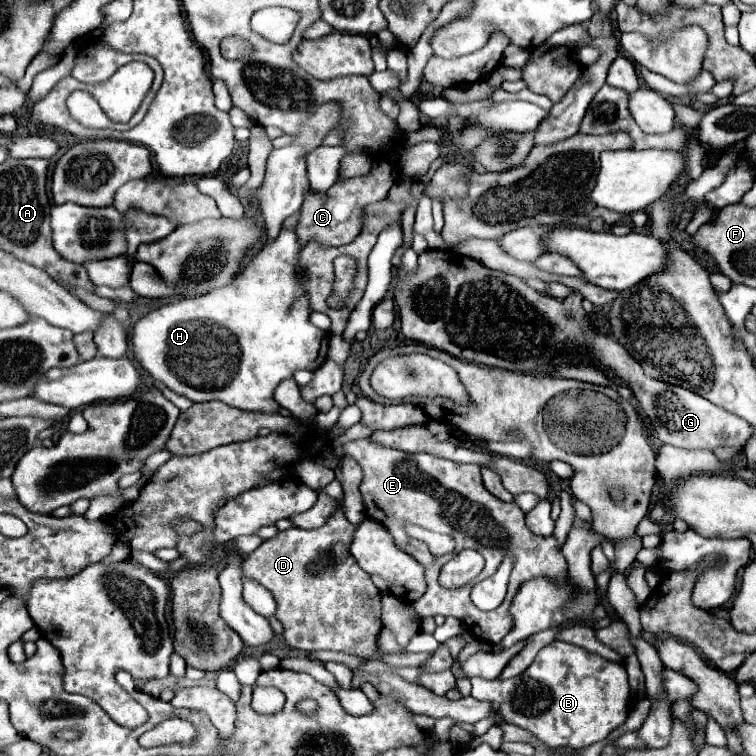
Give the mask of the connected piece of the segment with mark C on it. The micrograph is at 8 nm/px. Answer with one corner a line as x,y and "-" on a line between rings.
380,160
372,166
368,176
338,180
326,194
312,194
310,190
306,190
304,204
300,210
300,220
296,226
296,236
300,246
306,246
308,242
318,242
326,248
350,244
364,226
362,210
372,202
384,200
392,184
394,184
394,166
388,160

